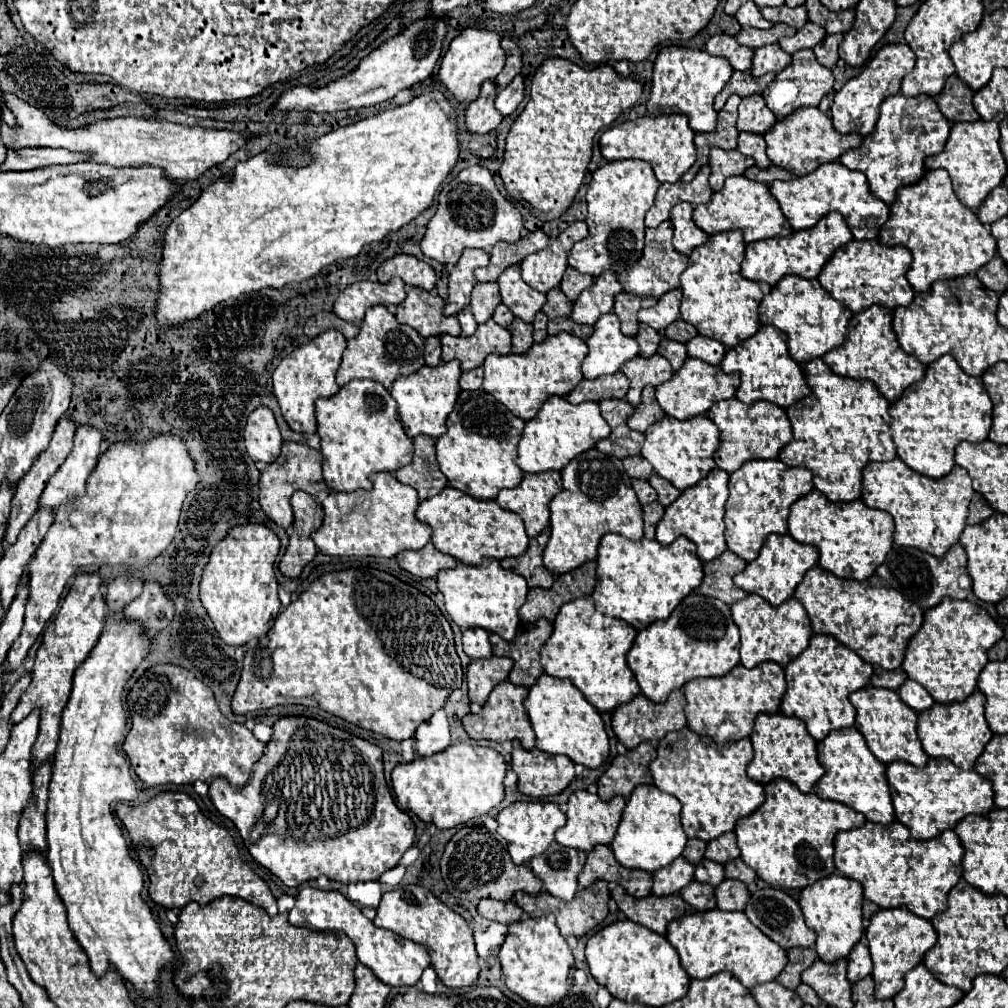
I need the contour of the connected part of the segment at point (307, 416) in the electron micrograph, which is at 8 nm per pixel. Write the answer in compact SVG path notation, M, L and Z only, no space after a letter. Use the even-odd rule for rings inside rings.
M327 329L317 337L309 339L305 345L291 351L273 371L273 393L279 401L281 413L293 431L315 431L315 399L331 397L339 391L335 383L335 373L345 351L345 337L337 329Z

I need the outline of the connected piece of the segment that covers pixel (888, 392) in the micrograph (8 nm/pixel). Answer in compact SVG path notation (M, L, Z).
M867 307L867 311L859 311L851 317L847 325L847 339L841 347L835 347L831 353L823 357L831 371L837 375L853 377L853 379L871 379L875 387L885 395L889 403L901 397L901 391L911 383L917 383L925 375L925 365L919 363L913 355L907 355L891 327L893 313L885 307Z

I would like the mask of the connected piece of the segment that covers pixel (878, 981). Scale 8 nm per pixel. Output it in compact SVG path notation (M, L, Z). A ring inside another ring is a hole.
M881 909L871 917L865 939L873 959L871 975L875 979L875 997L893 999L903 989L903 975L919 965L925 951L937 943L937 933L931 921L913 915L909 909Z

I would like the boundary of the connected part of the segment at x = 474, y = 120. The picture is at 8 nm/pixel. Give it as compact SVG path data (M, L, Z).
M485 81L483 87L481 87L479 97L465 111L465 127L467 127L469 133L485 135L485 133L493 131L501 123L503 117L493 107L495 95L497 95L495 83L493 81Z

